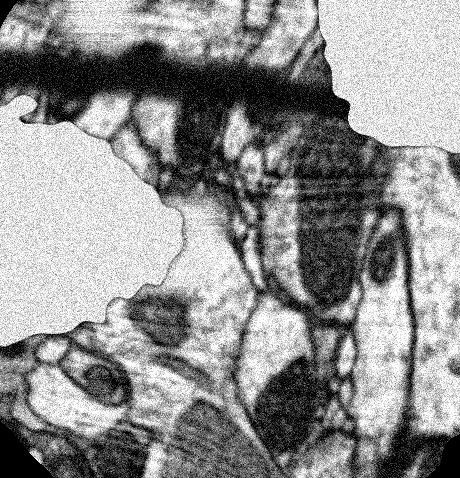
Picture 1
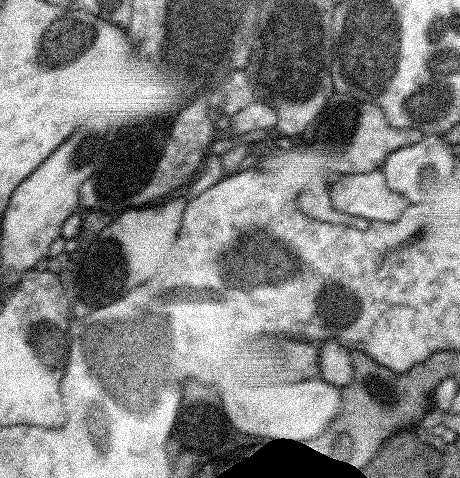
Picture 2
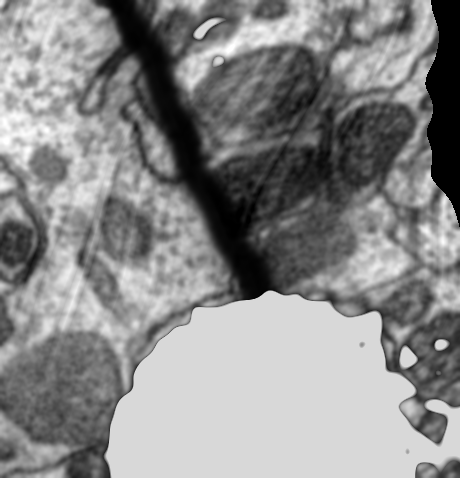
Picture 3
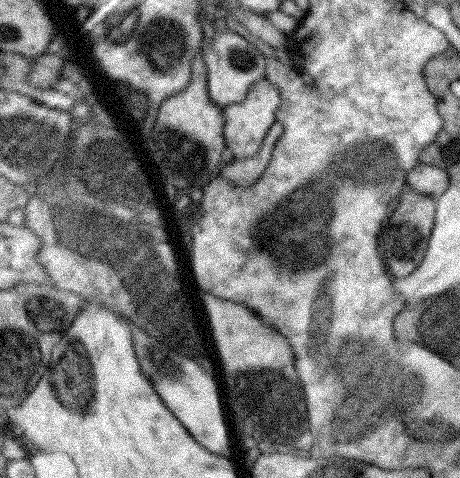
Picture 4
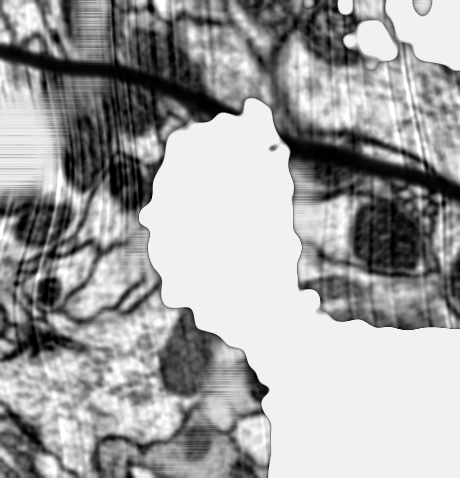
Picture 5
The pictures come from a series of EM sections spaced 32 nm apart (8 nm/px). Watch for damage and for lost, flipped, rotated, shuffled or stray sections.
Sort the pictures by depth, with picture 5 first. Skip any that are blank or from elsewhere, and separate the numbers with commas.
5, 4, 2, 1, 3

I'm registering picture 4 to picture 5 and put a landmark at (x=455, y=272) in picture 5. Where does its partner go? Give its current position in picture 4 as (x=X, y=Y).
(x=314, y=474)

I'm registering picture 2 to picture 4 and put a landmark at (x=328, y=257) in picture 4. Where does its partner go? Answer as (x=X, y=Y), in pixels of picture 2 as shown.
(x=232, y=290)

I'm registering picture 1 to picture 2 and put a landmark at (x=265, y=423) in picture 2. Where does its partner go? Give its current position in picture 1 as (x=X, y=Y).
(x=73, y=419)

